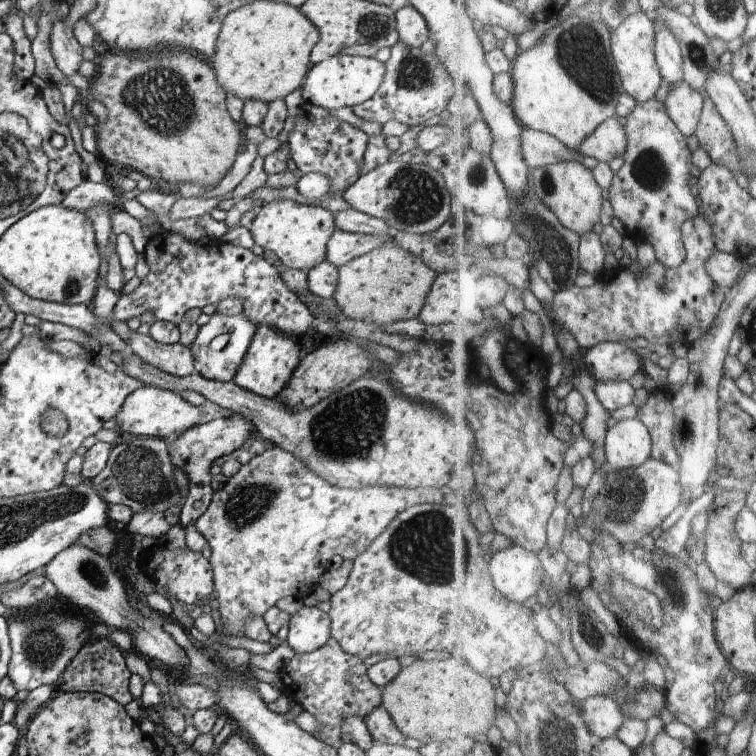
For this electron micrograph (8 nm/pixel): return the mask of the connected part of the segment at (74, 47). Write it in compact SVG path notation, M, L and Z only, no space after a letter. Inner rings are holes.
M66 16L58 22L54 22L50 32L50 50L58 65L58 68L66 76L78 74L78 68L82 64L82 47L74 36L73 29L66 23Z

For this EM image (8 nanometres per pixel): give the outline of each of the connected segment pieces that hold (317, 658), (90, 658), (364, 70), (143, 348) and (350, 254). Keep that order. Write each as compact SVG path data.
M330 637L324 646L310 654L295 654L289 664L278 672L293 705L321 722L315 737L336 749L344 744L341 728L346 718L366 718L374 708L381 706L383 688L370 681L364 660L356 654L344 652L340 644Z
M109 636L105 638L88 638L78 654L67 664L62 674L62 690L68 692L84 691L102 693L125 706L133 700L129 691L131 672L126 667L125 652L119 648Z
M338 54L312 65L306 76L306 84L302 89L306 102L328 110L338 110L344 106L362 104L373 94L376 94L382 84L385 73L385 63L375 57Z
M132 331L130 334L131 352L145 362L160 370L177 377L187 377L195 372L191 350L182 343L162 344L156 342L150 335L142 335Z
M335 230L326 246L326 261L334 264L338 269L352 259L393 241L393 235L360 234Z

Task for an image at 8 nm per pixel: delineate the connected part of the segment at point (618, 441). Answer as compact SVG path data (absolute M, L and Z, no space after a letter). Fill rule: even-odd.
M639 416L618 421L606 441L612 470L642 466L654 454L654 437L648 423Z

